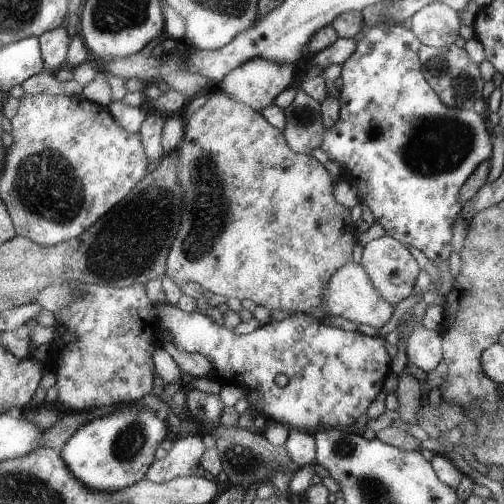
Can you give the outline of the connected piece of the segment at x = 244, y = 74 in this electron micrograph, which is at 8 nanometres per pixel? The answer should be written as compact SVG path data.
M254 58L229 73L218 84L218 89L254 111L260 111L270 107L284 90L292 86L295 69L278 66L268 59Z

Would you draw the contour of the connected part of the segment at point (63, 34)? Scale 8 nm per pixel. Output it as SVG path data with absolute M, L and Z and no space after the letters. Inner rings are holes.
M64 26L57 30L47 31L40 36L40 44L42 51L42 58L44 58L44 67L56 73L60 71L62 64L66 61L66 52L68 51L68 44L71 39L68 38L68 32Z

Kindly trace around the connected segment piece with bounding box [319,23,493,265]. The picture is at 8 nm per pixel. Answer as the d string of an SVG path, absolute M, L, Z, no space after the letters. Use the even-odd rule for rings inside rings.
M382 23L367 28L368 32L362 32L360 41L354 54L342 64L342 90L340 90L339 98L339 118L337 124L325 132L321 146L319 147L330 158L332 163L335 163L341 169L343 180L352 183L357 189L357 194L361 204L366 205L374 215L376 222L380 223L386 235L402 242L406 246L414 246L421 250L433 264L448 262L453 247L451 246L453 236L453 225L456 221L456 216L464 209L460 204L461 187L465 185L472 175L477 171L478 166L482 162L489 160L492 155L492 138L490 132L486 128L486 122L482 120L483 116L476 114L474 109L458 109L445 106L440 101L438 94L428 85L421 72L421 63L418 57L418 52L421 46L421 40L417 38L404 25L393 25L392 23Z

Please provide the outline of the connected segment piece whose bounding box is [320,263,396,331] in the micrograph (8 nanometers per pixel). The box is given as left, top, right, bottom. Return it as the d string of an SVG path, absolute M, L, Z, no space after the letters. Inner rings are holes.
M349 263L342 266L341 270L329 281L325 289L322 305L330 315L342 316L354 321L357 325L366 324L378 331L393 317L395 307L389 304L374 287L368 272L360 264Z

